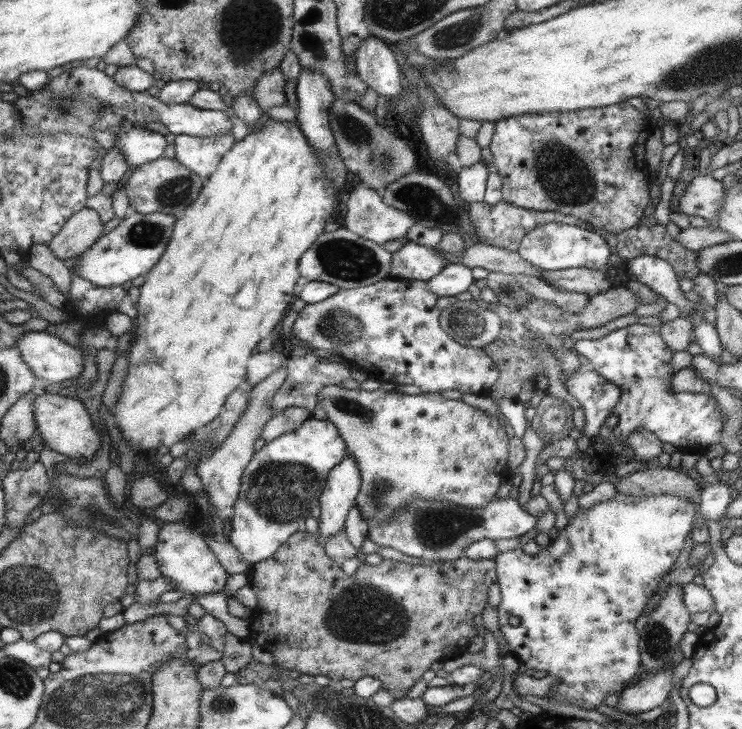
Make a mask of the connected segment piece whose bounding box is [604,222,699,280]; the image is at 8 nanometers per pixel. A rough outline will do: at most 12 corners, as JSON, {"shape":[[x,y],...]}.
{"shape":[[642,222],[604,237],[623,262],[654,256],[677,280],[699,274],[695,251]]}

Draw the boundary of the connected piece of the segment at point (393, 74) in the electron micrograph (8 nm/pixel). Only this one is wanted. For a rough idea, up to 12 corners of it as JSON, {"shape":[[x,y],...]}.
{"shape":[[369,35],[357,76],[380,98],[405,88],[394,46]]}

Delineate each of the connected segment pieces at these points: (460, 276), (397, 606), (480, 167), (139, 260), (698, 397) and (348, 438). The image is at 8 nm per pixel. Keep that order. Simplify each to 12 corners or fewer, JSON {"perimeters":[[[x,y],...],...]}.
{"perimeters":[[[447,264],[426,280],[437,297],[461,294],[474,281],[471,269]],[[315,535],[250,566],[248,638],[404,698],[465,653],[493,559],[361,563]],[[483,163],[456,172],[457,200],[481,202],[489,169]],[[131,213],[72,260],[103,288],[146,275],[176,220]],[[634,323],[577,353],[621,389],[617,443],[641,429],[683,451],[721,444],[716,400],[675,392],[658,327]],[[323,387],[383,525],[477,509],[507,476],[497,420],[439,393]]]}

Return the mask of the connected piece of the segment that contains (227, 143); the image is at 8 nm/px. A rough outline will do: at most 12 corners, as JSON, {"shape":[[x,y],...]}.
{"shape":[[231,133],[209,138],[181,134],[174,160],[205,179],[232,149]]}

